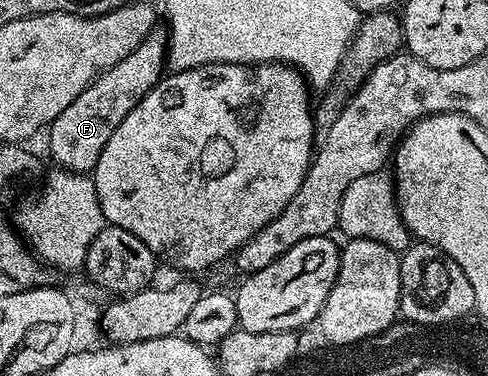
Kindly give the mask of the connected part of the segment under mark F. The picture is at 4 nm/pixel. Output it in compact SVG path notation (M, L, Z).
M156 29L133 49L117 65L105 69L97 75L73 101L73 105L60 113L49 125L47 147L51 150L51 159L63 169L80 173L94 172L101 157L101 149L109 145L109 137L117 133L117 125L129 117L129 113L157 86L165 74L167 61L168 36Z

